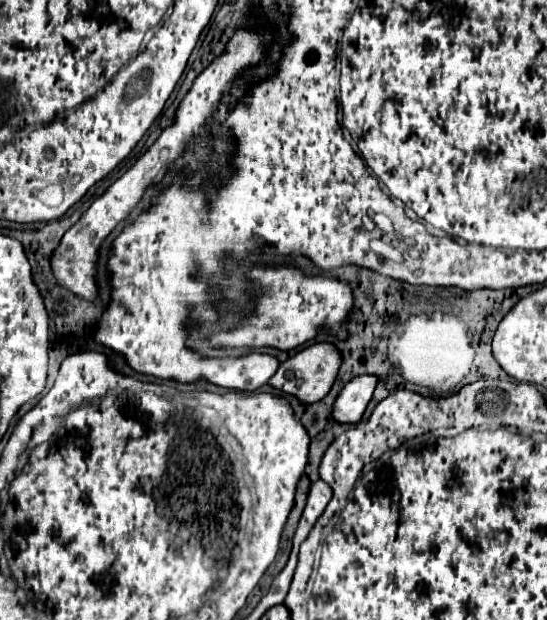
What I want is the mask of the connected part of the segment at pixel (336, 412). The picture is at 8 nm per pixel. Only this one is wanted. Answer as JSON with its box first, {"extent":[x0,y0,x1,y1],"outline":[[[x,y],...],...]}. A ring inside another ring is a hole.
{"extent":[333,375,377,423],"outline":[[[361,375],[351,379],[337,395],[333,403],[333,419],[337,423],[357,423],[373,395],[377,377]]]}

